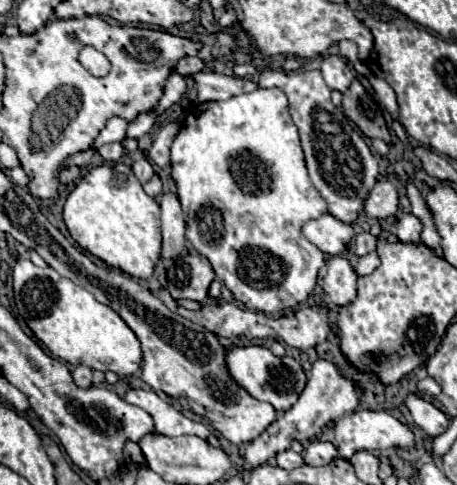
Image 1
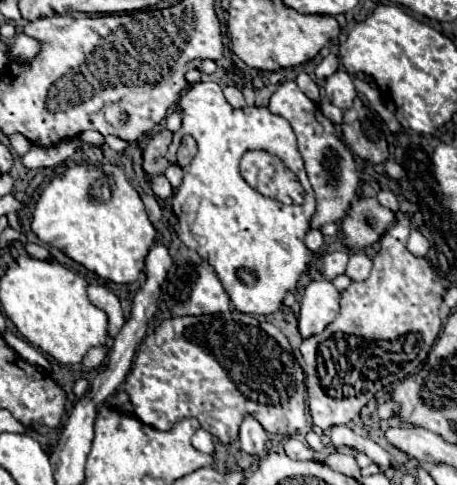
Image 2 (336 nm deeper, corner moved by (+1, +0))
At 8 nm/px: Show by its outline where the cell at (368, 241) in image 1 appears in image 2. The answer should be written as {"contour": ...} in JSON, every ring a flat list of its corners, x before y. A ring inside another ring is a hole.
{"contour":[[363,251,351,253,347,269,345,269,345,275,351,281,363,281,363,279,369,277,369,273,371,273,371,259]]}

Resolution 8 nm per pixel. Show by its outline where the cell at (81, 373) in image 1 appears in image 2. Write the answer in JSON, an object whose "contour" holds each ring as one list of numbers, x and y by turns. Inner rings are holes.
{"contour":[[105,345,89,349,89,351,87,351,87,355,85,355,85,359,83,359,83,365,85,365,87,369,95,369,95,367,99,367,99,365,105,361,107,351,109,351,109,349,107,349]]}

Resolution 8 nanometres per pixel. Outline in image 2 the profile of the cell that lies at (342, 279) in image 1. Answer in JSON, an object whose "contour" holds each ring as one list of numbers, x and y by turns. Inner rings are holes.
{"contour":[[313,281,301,299,299,333,303,339,321,333,339,315,339,291,331,281]]}

